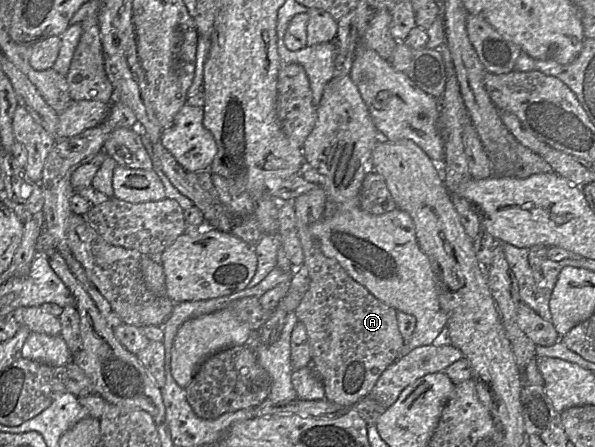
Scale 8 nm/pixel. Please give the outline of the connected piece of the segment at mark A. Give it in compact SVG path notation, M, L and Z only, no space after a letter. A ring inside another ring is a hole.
M316 186L295 199L296 226L304 254L302 266L308 271L310 284L293 313L306 328L311 347L311 366L323 382L325 400L351 406L368 397L383 371L399 357L405 341L398 329L397 311L354 281L335 260L326 257L311 235L310 226L323 217L326 201L327 195L322 186Z

